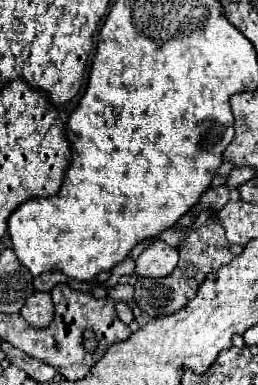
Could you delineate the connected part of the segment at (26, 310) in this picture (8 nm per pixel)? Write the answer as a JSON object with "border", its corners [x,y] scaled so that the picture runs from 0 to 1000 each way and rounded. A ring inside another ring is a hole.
{"border":[[[136,758],[120,774],[105,774],[105,784],[81,800],[81,821],[97,826],[97,836],[143,857],[182,852],[205,836],[205,784],[198,769],[182,758]]]}

